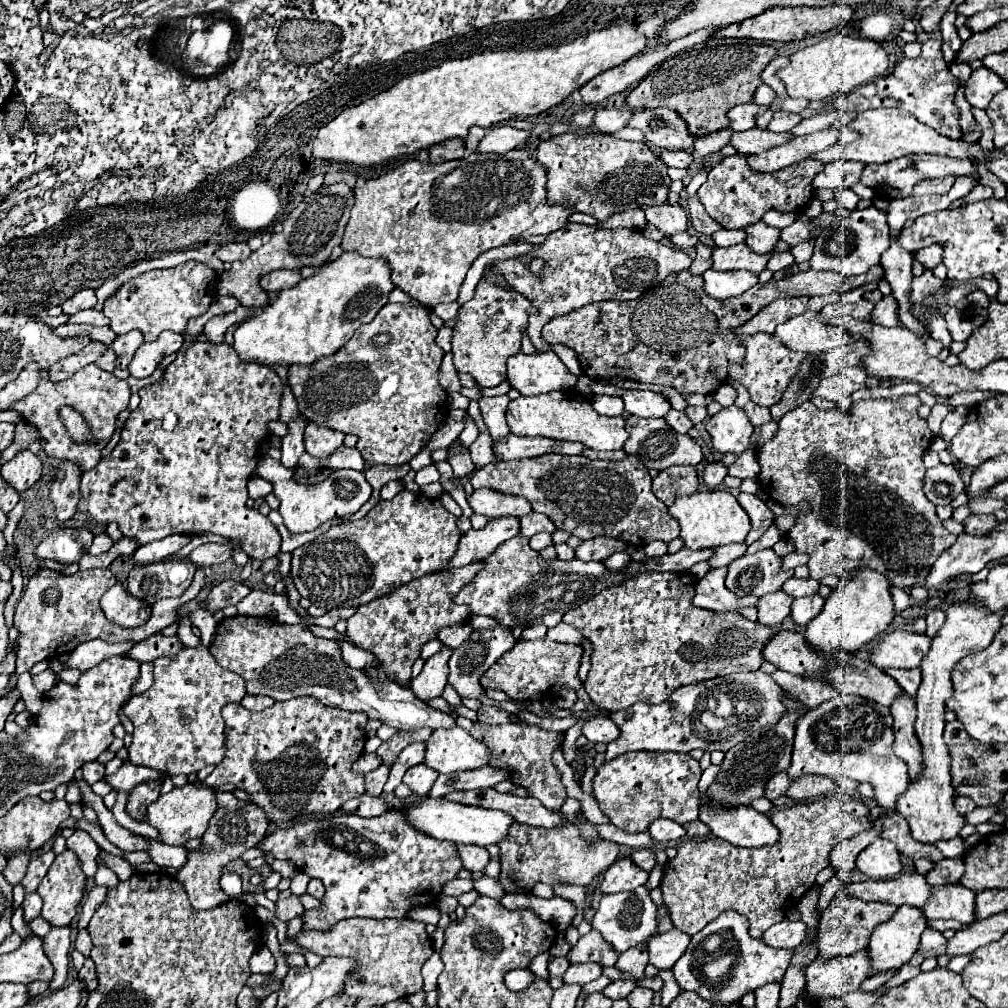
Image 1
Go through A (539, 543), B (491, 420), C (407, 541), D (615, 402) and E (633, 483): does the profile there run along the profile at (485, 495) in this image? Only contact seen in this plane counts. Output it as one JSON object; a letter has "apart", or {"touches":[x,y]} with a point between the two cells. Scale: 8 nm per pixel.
{"A":"apart","B":"apart","C":"apart","D":"apart","E":{"touches":[508,495]}}

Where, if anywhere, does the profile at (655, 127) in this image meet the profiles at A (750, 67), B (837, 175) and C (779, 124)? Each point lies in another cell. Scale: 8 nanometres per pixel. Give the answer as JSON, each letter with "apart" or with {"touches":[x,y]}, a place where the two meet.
{"A":{"touches":[677,112]},"B":"apart","C":"apart"}

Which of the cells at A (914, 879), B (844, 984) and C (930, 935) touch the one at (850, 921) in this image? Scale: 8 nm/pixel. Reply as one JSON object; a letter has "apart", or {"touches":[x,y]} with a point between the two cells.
{"A":{"touches":[868,900]},"B":{"touches":[842,955]},"C":"apart"}

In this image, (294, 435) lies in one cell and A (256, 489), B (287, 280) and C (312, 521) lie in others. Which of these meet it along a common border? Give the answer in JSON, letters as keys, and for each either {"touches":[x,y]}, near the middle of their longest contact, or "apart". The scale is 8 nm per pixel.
{"A":"apart","B":"apart","C":{"touches":[285,467]}}

